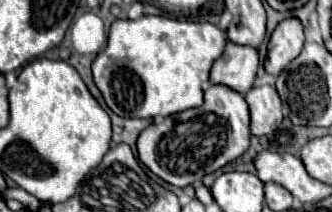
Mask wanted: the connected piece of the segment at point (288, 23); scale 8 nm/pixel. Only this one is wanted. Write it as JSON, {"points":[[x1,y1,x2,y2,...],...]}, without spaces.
{"points":[[287,18,277,24,269,38,269,54,265,60,265,70,269,74,279,74,293,58,299,56,303,48,303,24,299,18]]}

